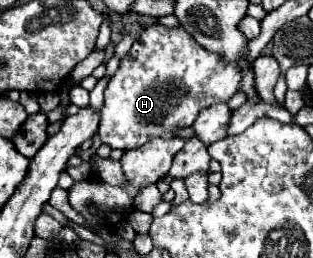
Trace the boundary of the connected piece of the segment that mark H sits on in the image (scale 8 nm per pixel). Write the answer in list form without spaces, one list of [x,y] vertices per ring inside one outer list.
[[[162,24],[148,26],[142,36],[132,44],[130,52],[120,60],[120,68],[110,78],[108,88],[104,90],[104,108],[100,110],[100,138],[112,148],[138,148],[150,138],[170,138],[176,128],[190,126],[202,108],[212,104],[228,102],[240,86],[240,72],[232,66],[232,72],[226,72],[226,64],[218,54],[204,50],[184,28],[166,28]]]

